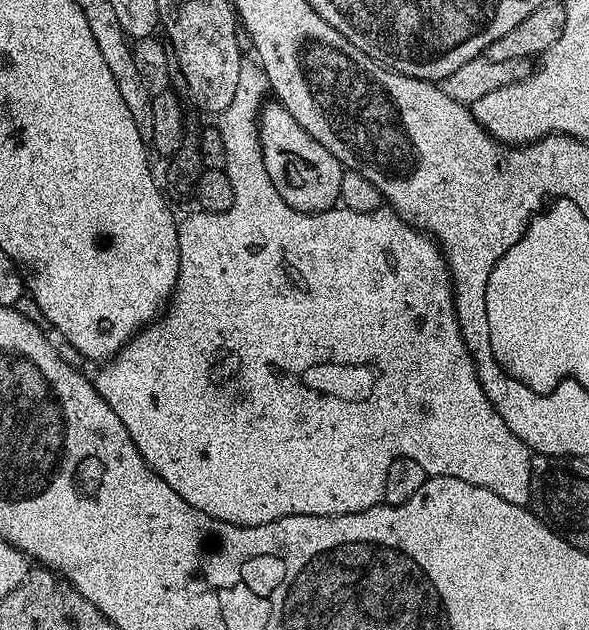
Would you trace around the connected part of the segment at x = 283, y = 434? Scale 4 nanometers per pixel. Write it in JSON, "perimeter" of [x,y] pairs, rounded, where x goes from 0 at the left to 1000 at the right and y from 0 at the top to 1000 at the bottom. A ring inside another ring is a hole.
{"perimeter":[[[433,98],[414,100],[409,117],[402,124],[402,143],[396,148],[396,162],[389,162],[389,168],[382,168],[382,175],[370,179],[368,184],[368,190],[372,190],[368,192],[368,202],[375,221],[382,225],[382,271],[389,289],[396,295],[396,308],[399,310],[396,327],[389,327],[389,333],[380,337],[331,333],[326,343],[317,343],[312,349],[309,344],[302,351],[304,433],[301,435],[297,460],[290,467],[287,487],[272,500],[267,511],[258,511],[248,521],[238,524],[199,563],[190,565],[170,583],[175,586],[170,587],[168,598],[160,598],[158,603],[161,617],[166,619],[178,638],[185,638],[192,657],[199,657],[199,663],[205,663],[212,683],[219,683],[219,695],[226,695],[239,727],[246,727],[246,733],[253,741],[273,760],[287,765],[287,771],[294,771],[294,778],[301,778],[301,784],[307,784],[307,790],[314,790],[314,797],[321,797],[321,803],[328,803],[334,810],[341,810],[341,816],[355,816],[355,822],[368,822],[375,829],[389,829],[402,835],[443,835],[450,829],[470,829],[470,822],[491,822],[492,819],[584,819],[586,816],[618,813],[650,794],[660,740],[666,738],[669,729],[683,724],[706,729],[710,738],[718,740],[725,748],[727,756],[783,759],[783,765],[796,765],[803,771],[837,778],[837,784],[844,784],[844,790],[857,790],[857,797],[871,797],[890,803],[900,802],[905,719],[891,702],[885,702],[885,695],[878,695],[878,689],[871,689],[871,683],[864,683],[864,676],[857,676],[857,663],[851,663],[851,657],[844,657],[844,651],[830,638],[830,632],[810,600],[810,587],[800,567],[800,557],[793,554],[793,544],[779,522],[779,506],[772,503],[772,459],[766,454],[766,430],[759,425],[759,413],[752,406],[752,395],[723,368],[713,368],[698,356],[689,356],[666,330],[655,327],[633,333],[626,340],[613,340],[613,333],[593,333],[581,327],[553,330],[548,337],[513,337],[497,327],[491,327],[477,314],[477,308],[470,308],[470,295],[463,295],[462,286],[457,284],[457,270],[450,270],[450,251],[440,224],[440,186],[455,152],[453,119],[447,116],[445,108]]]}

